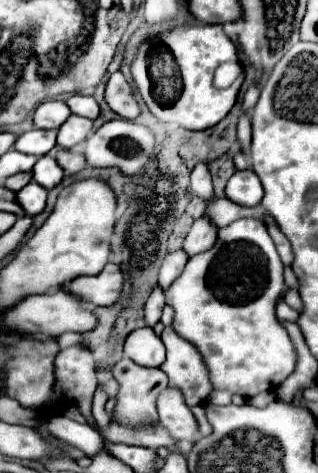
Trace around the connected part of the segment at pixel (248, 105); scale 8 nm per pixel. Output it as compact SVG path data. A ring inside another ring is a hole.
M254 83L250 86L250 88L245 93L242 102L242 111L249 112L249 109L253 109L256 105L259 96L260 96L261 89L258 84Z

